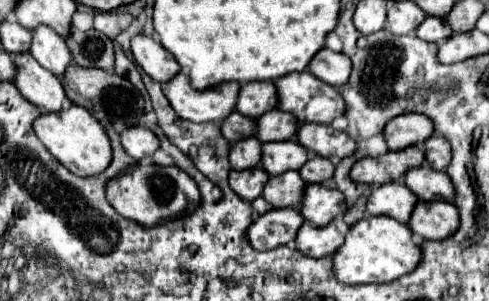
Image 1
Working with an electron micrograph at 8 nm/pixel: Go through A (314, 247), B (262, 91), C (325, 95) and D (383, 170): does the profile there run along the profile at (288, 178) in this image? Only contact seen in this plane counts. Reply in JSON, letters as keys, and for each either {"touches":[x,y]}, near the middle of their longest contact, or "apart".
{"A":"apart","B":"apart","C":"apart","D":"apart"}

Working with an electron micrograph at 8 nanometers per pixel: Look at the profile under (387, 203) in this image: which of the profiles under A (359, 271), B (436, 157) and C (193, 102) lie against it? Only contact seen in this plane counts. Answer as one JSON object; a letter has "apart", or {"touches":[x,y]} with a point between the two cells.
{"A":{"touches":[388,216]},"B":"apart","C":"apart"}

